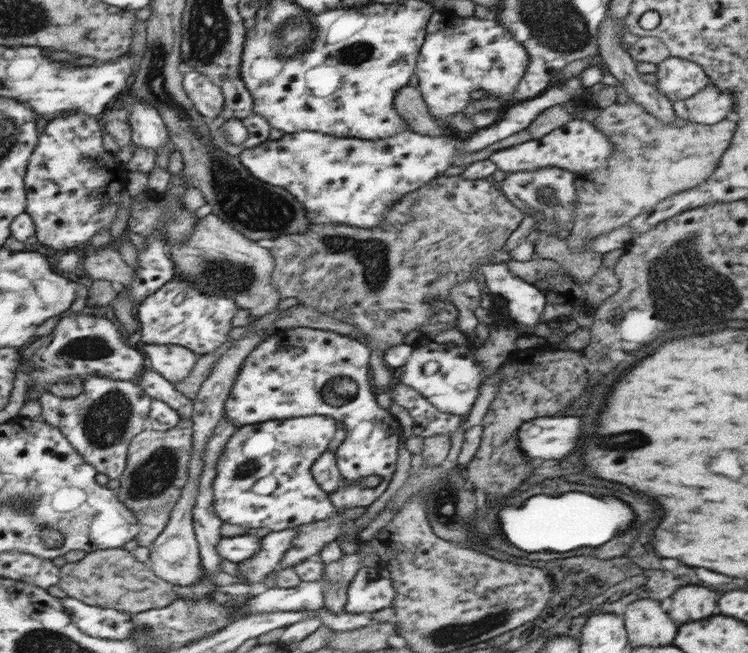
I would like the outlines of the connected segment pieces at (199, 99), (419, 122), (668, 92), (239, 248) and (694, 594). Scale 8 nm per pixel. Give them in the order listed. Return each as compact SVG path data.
M187 70L185 88L204 116L214 120L222 116L226 106L226 94L223 87L217 86L208 75L196 70Z
M409 85L400 88L399 92L396 93L396 102L400 102L400 110L404 110L404 115L401 114L400 117L406 121L408 130L431 137L437 137L446 132L446 128L430 114L429 108L424 102L421 92L417 88L412 88L412 86Z
M671 56L656 67L656 87L673 103L692 97L711 83L703 65L695 60Z
M213 212L200 218L194 236L188 242L176 244L168 251L178 263L179 274L185 280L193 282L209 296L218 294L237 300L237 304L251 310L253 317L260 318L274 313L283 300L275 283L274 273L278 261L274 256L274 249L260 246L258 241L248 238L247 234L236 230L234 225L220 220Z
M686 586L676 590L672 596L670 618L680 624L688 624L694 620L710 618L712 614L720 614L716 608L716 594L702 586Z

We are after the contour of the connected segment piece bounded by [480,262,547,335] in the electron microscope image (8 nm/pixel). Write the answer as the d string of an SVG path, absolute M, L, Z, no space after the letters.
M506 263L486 264L480 268L486 277L489 293L506 302L510 319L520 335L532 332L540 324L546 307L546 296L533 284L517 278L508 271Z

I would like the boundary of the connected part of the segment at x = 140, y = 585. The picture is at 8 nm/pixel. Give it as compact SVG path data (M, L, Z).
M96 550L88 553L80 562L64 565L62 570L59 587L68 596L92 606L140 614L155 608L166 608L179 598L174 592L174 583L156 574L149 563L138 562L130 550Z

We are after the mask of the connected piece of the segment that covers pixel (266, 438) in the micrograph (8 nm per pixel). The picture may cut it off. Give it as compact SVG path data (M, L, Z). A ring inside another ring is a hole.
M306 416L239 428L218 461L218 478L214 484L218 514L225 522L249 528L268 528L270 532L330 519L336 511L339 520L346 517L354 521L362 516L368 506L338 510L329 498L330 494L320 487L314 474L310 474L310 466L323 456L336 434L335 421L331 417ZM270 474L277 482L277 488L271 495L254 492L254 486Z

